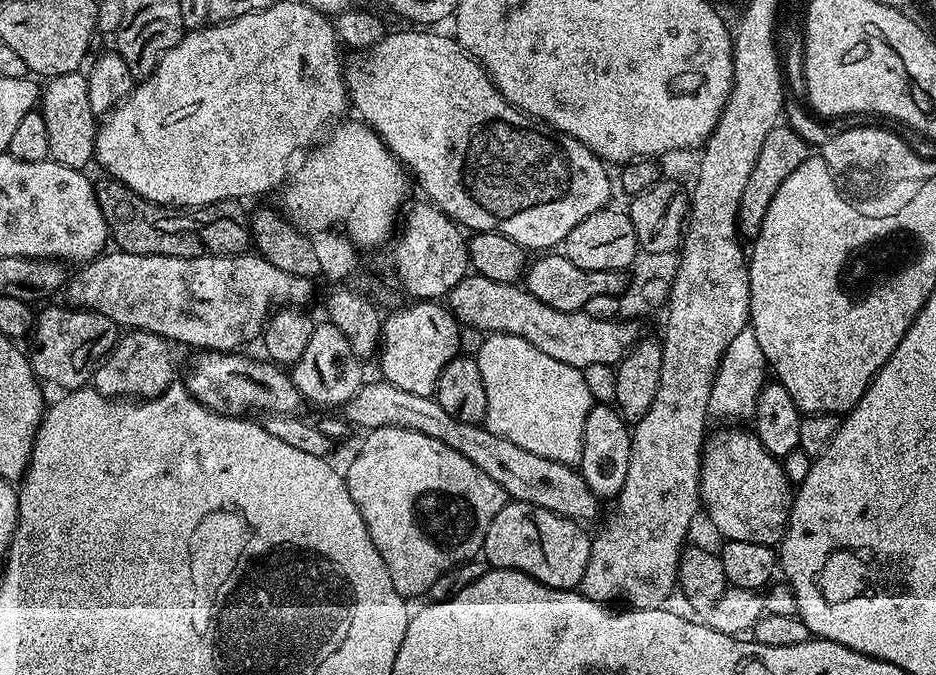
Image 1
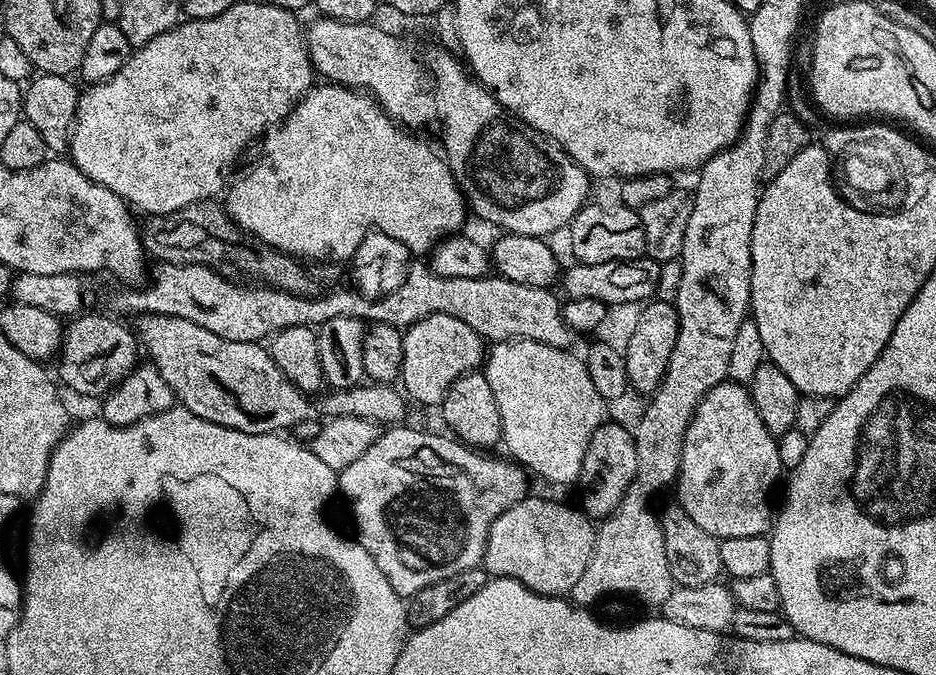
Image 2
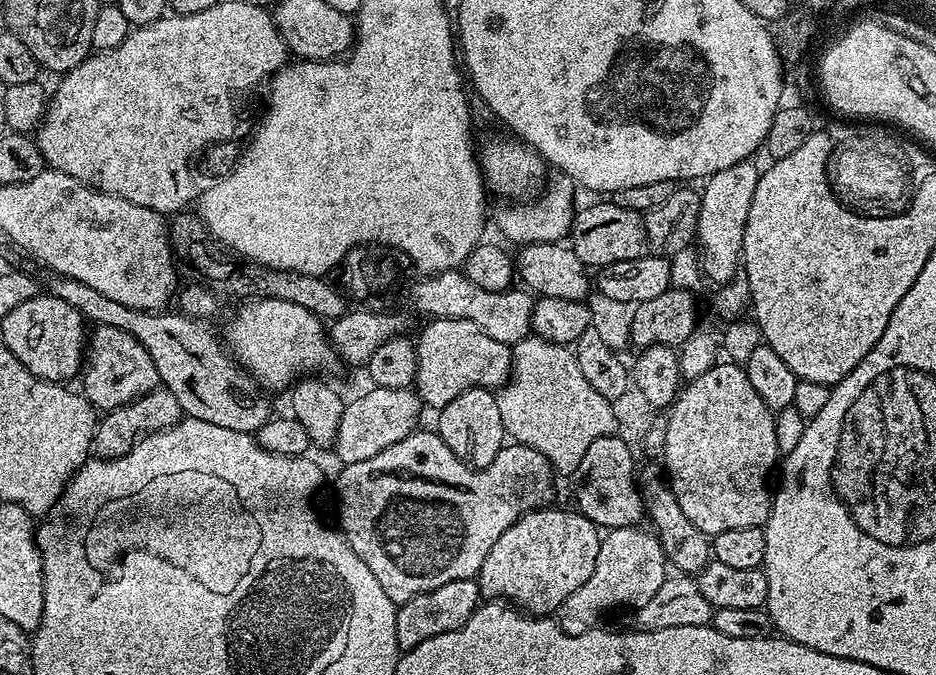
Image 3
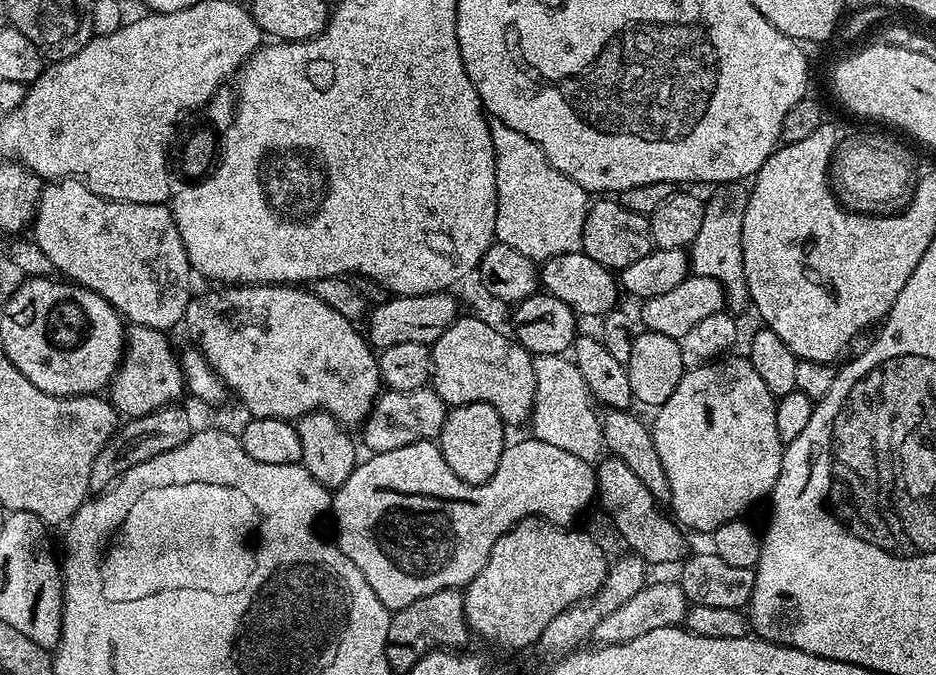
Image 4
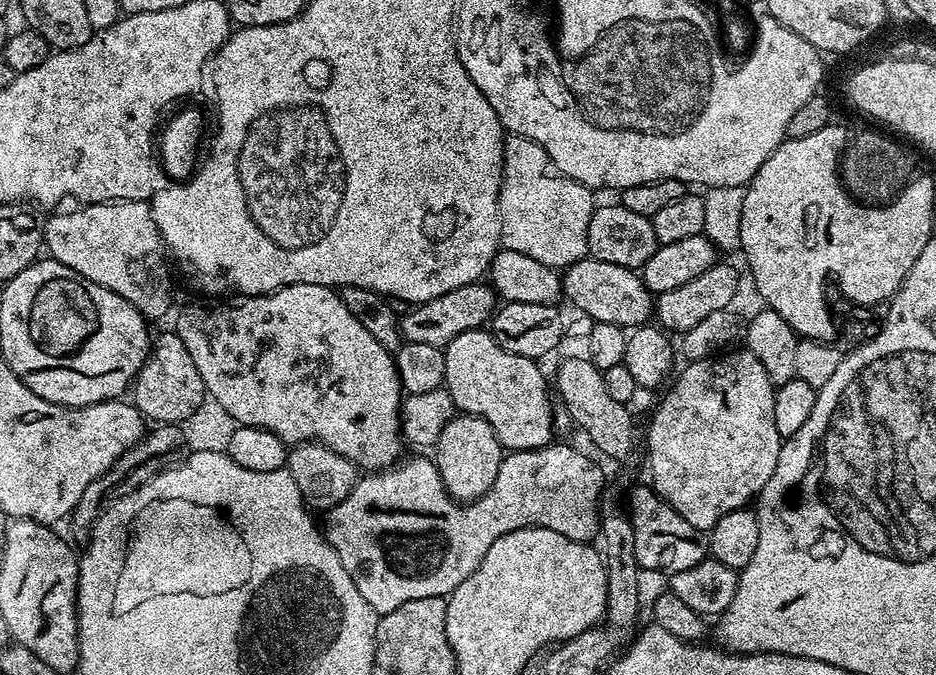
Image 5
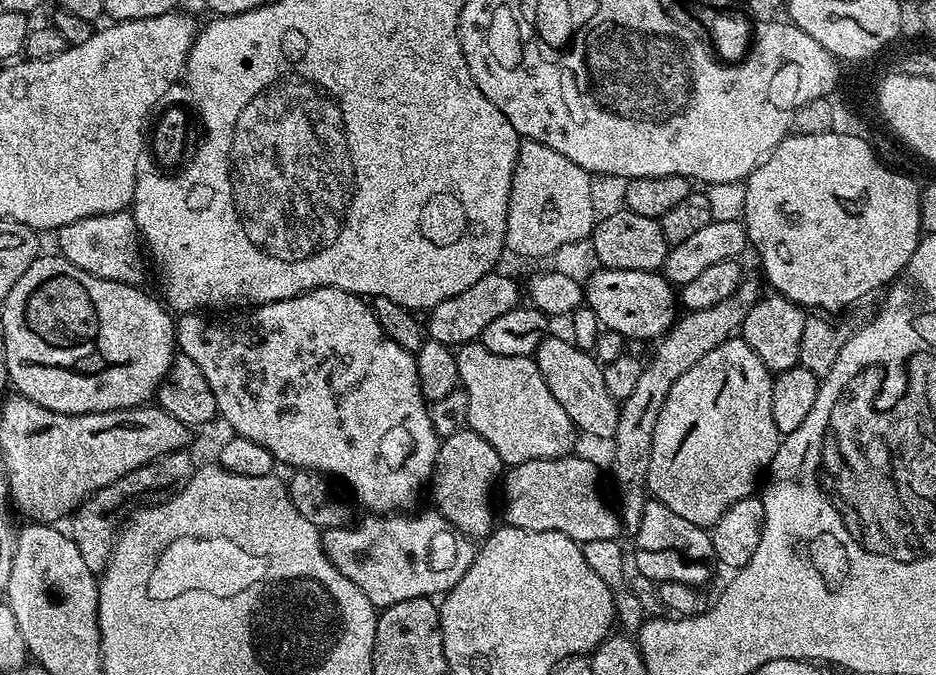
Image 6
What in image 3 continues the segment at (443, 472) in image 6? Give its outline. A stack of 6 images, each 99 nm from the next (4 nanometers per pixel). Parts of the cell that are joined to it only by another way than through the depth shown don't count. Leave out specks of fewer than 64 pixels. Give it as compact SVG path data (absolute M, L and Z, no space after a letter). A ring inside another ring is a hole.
M471 388L454 402L450 402L444 408L439 409L434 425L435 431L454 450L454 454L464 464L472 468L485 468L498 458L500 449L506 443L506 433L502 426L502 414L498 414L498 402L496 401L496 392L487 388Z

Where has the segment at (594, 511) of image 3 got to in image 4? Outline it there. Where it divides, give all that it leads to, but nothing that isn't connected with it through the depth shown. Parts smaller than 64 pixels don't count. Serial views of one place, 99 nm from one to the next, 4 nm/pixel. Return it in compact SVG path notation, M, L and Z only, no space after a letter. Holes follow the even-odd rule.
M609 455L607 459L601 459L595 465L596 496L604 503L605 510L612 512L612 524L616 527L617 534L632 547L629 549L635 555L643 558L645 565L675 565L683 561L686 551L684 552L685 533L681 525L667 511L660 512L661 505L650 494L650 490L646 490L642 478L638 478L638 474L634 474L634 470L630 470L624 460L613 455Z

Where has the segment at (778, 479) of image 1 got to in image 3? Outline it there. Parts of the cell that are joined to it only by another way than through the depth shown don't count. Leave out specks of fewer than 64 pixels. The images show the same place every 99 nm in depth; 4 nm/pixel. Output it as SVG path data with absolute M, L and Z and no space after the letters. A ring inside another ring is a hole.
M717 362L710 370L706 370L706 374L687 381L679 389L679 395L676 397L675 403L672 404L670 413L672 414L668 420L666 419L664 427L666 430L666 442L662 449L662 457L664 456L664 464L668 467L666 476L674 490L674 498L678 498L678 506L682 506L682 514L686 514L686 518L690 518L690 522L694 522L694 526L698 526L698 530L705 532L709 538L722 534L722 530L742 530L743 528L763 526L768 521L768 511L772 508L768 479L772 476L772 467L775 464L777 467L778 464L778 453L774 442L774 422L776 417L772 409L766 406L766 402L762 402L762 398L758 398L758 393L754 390L754 386L750 386L750 378L744 373L743 367L731 362Z

